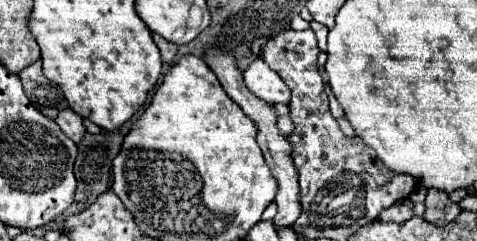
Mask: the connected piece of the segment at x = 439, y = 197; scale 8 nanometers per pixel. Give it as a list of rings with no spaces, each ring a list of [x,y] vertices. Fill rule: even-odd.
[[[428,189],[424,205],[426,205],[426,213],[422,217],[434,225],[448,225],[460,213],[458,203],[452,203],[448,195],[438,189]]]

